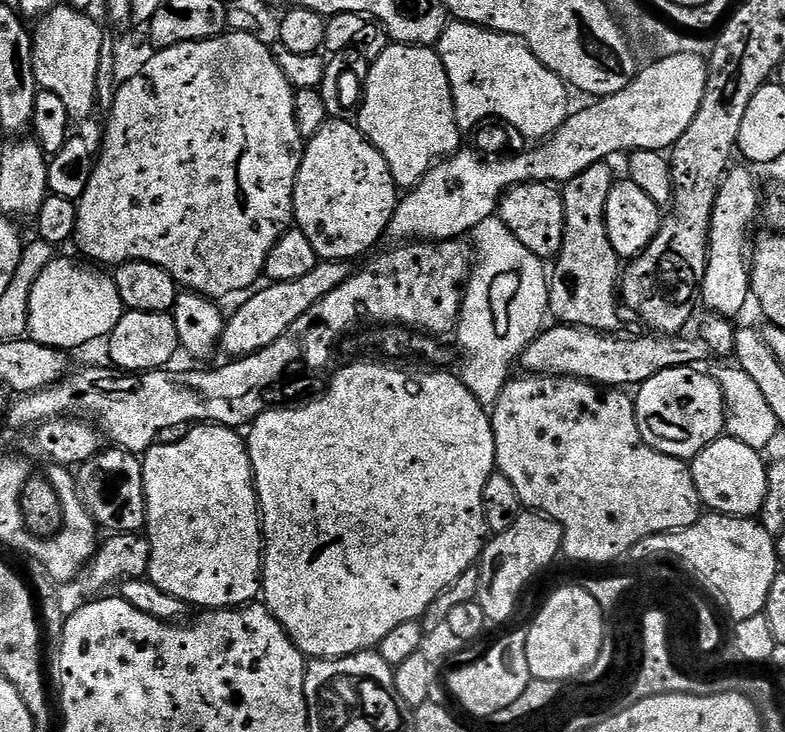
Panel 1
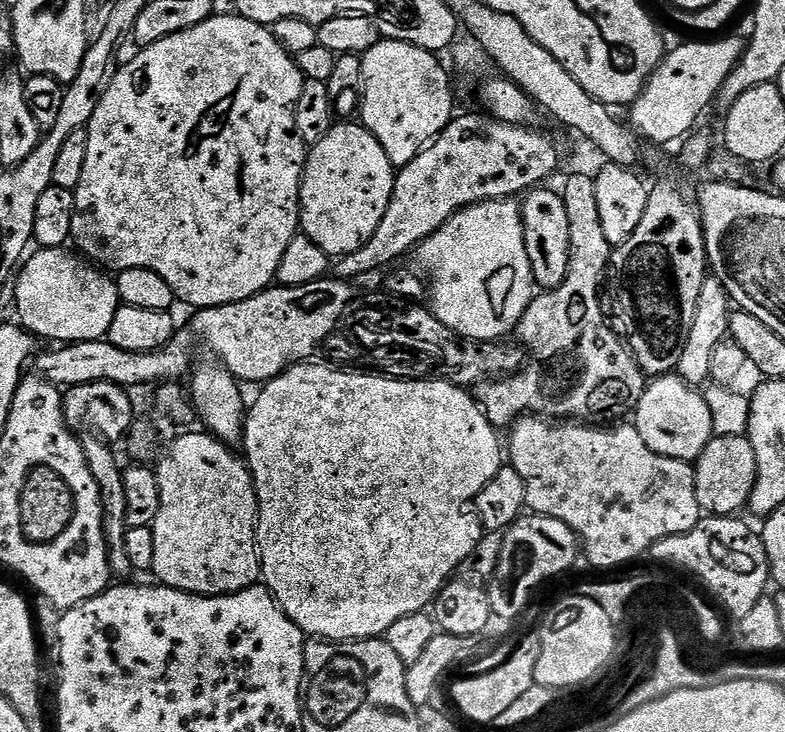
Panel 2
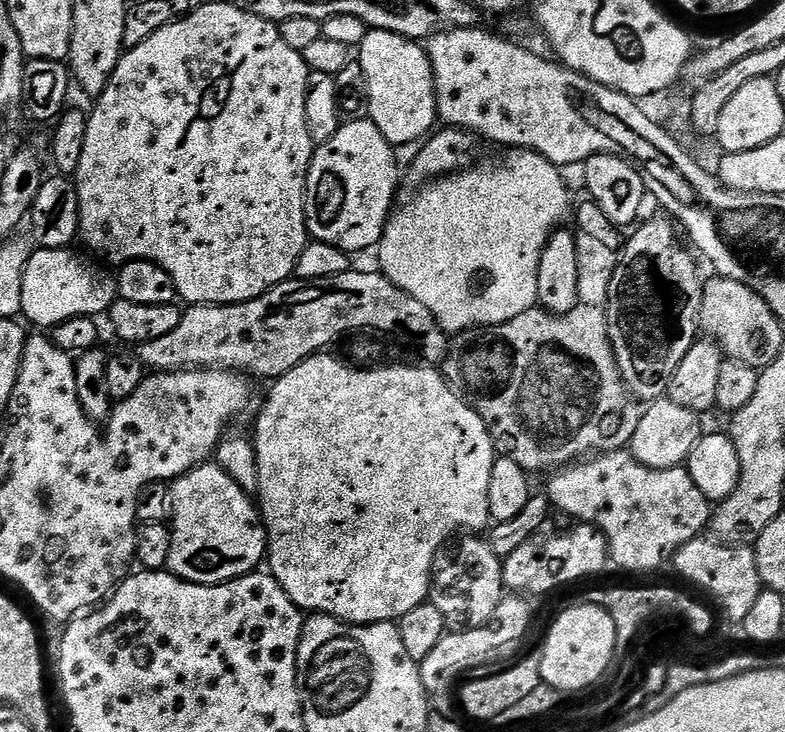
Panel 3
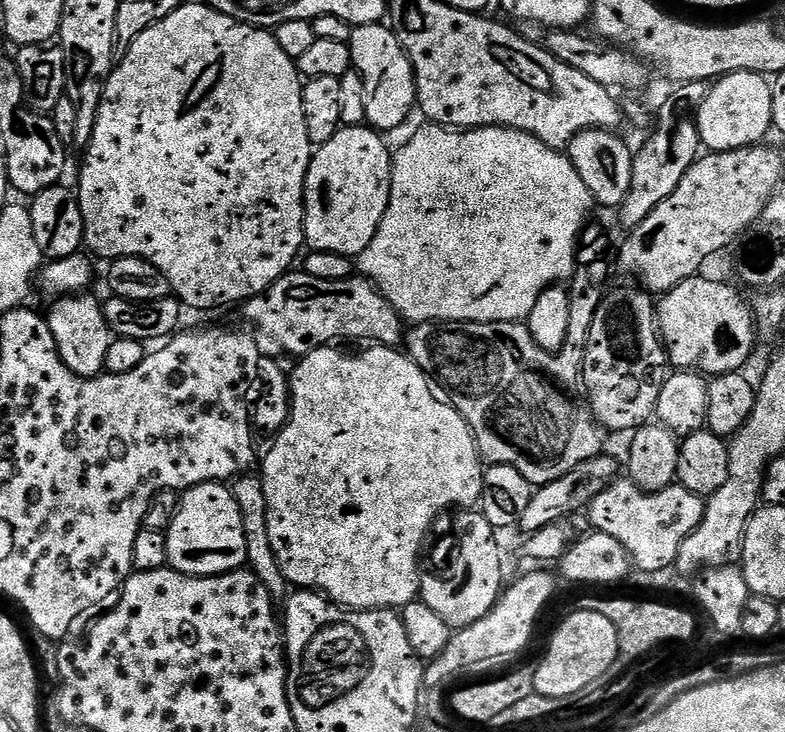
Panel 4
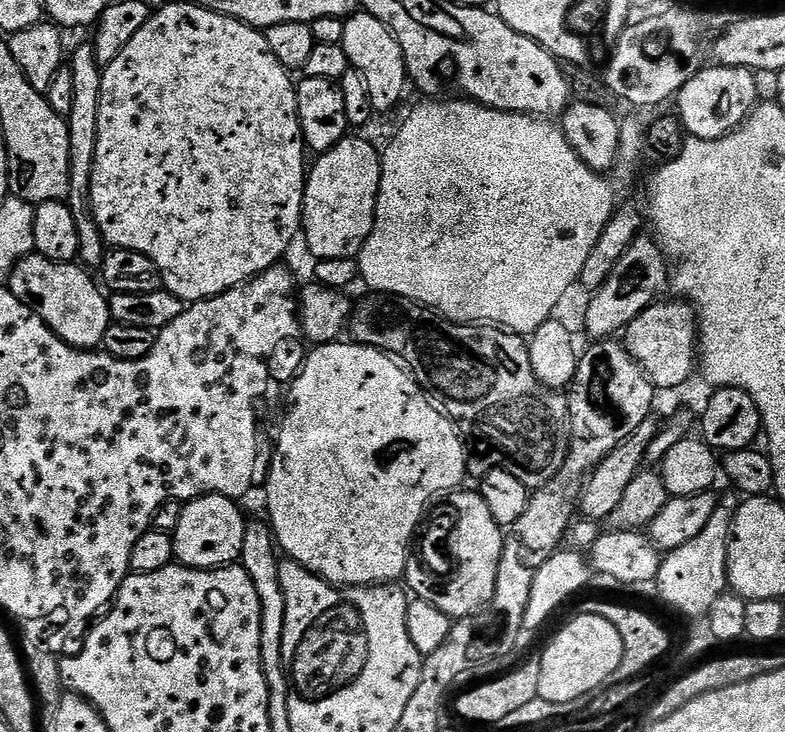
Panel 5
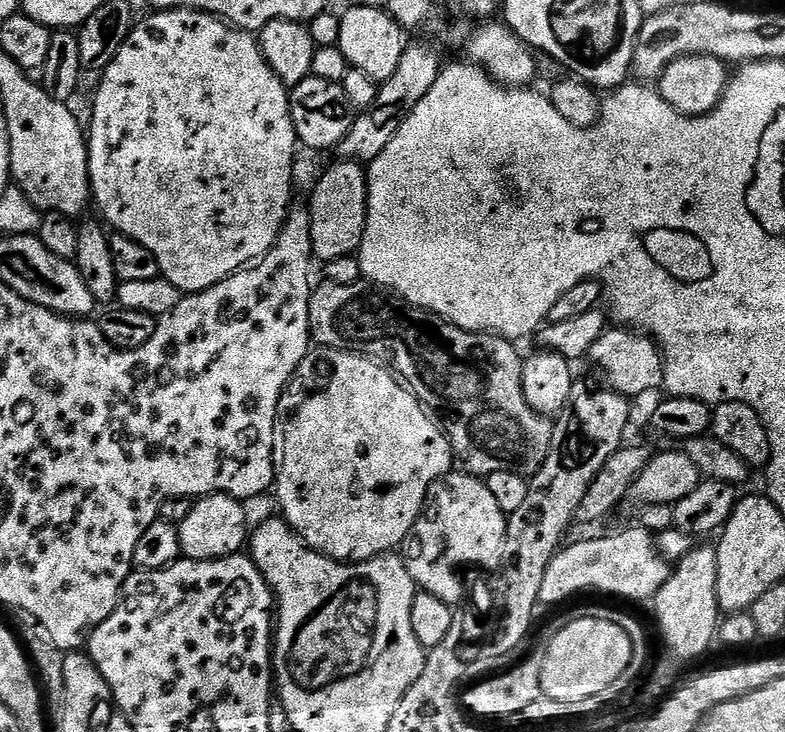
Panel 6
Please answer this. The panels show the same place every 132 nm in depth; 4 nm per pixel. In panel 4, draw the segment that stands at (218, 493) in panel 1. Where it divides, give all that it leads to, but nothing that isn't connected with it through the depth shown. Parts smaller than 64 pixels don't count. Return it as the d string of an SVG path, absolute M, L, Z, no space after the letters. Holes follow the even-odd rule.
M223 483L195 484L180 497L178 514L167 530L168 564L187 576L221 576L227 572L243 569L248 563L246 554L246 530L242 526L242 510L234 502L231 487Z

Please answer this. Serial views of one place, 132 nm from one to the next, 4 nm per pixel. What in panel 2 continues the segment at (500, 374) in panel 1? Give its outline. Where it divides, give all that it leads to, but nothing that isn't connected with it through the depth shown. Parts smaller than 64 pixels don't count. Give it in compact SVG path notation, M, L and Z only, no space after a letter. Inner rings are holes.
M515 199L487 200L472 204L450 217L437 232L430 234L418 246L419 267L432 279L432 313L450 330L460 336L477 342L496 342L509 332L515 333L522 314L537 295L536 279L526 254L524 223L520 213L521 205Z

